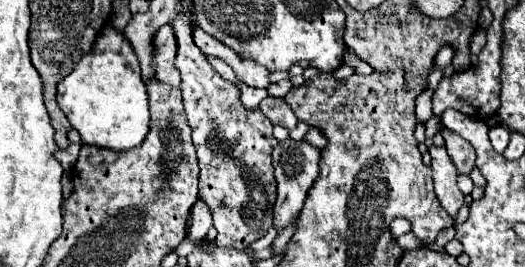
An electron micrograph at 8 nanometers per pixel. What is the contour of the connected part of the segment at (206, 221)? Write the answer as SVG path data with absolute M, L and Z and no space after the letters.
M198 200L192 208L192 214L190 214L190 220L188 220L188 234L186 238L192 238L192 240L200 240L206 236L208 228L212 226L212 216L210 216L210 208Z

